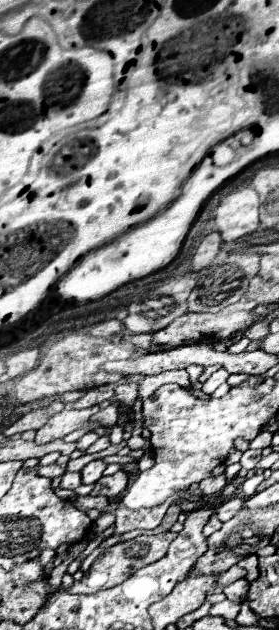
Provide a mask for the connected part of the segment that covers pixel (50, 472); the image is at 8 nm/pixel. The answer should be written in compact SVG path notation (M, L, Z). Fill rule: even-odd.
M52 463L52 465L46 465L46 467L38 467L38 473L48 477L48 479L54 479L54 477L62 477L64 475L64 467L58 465L58 463Z

